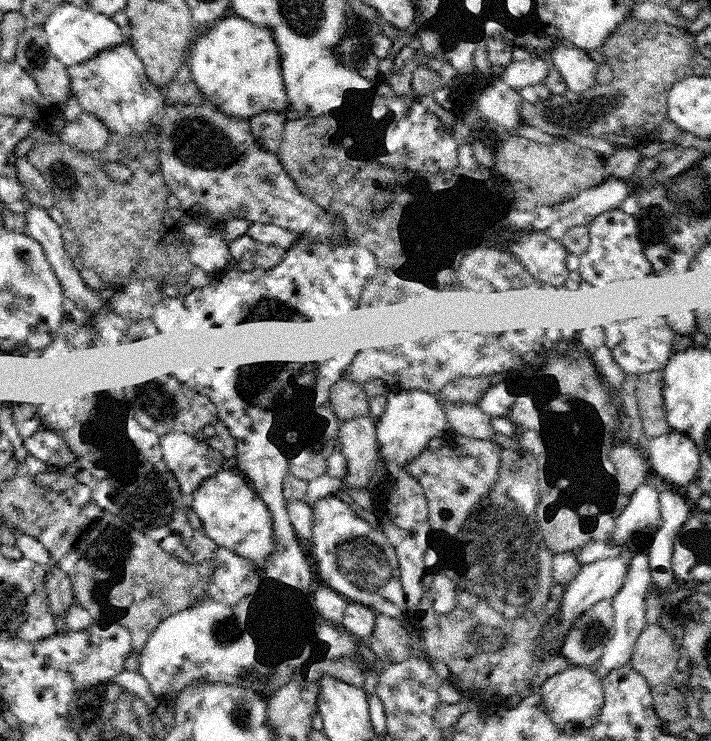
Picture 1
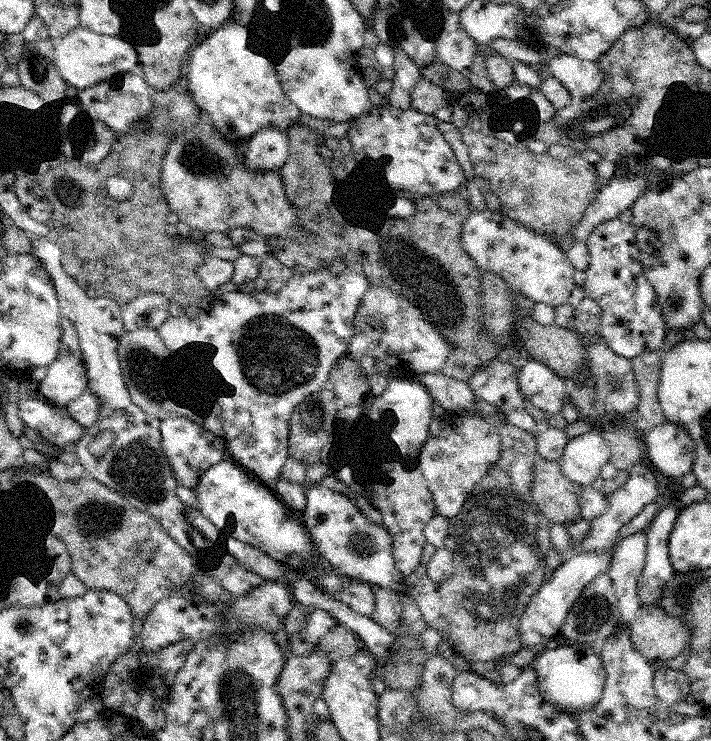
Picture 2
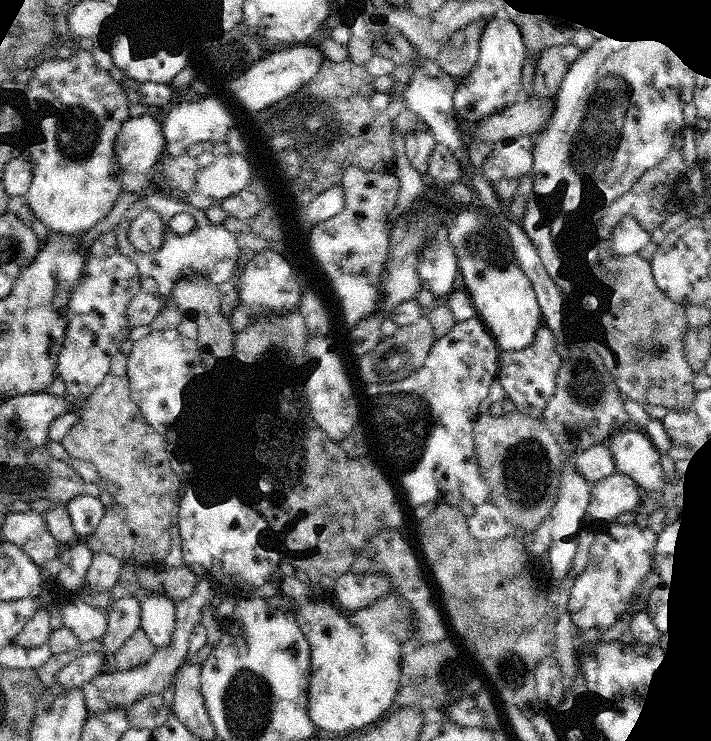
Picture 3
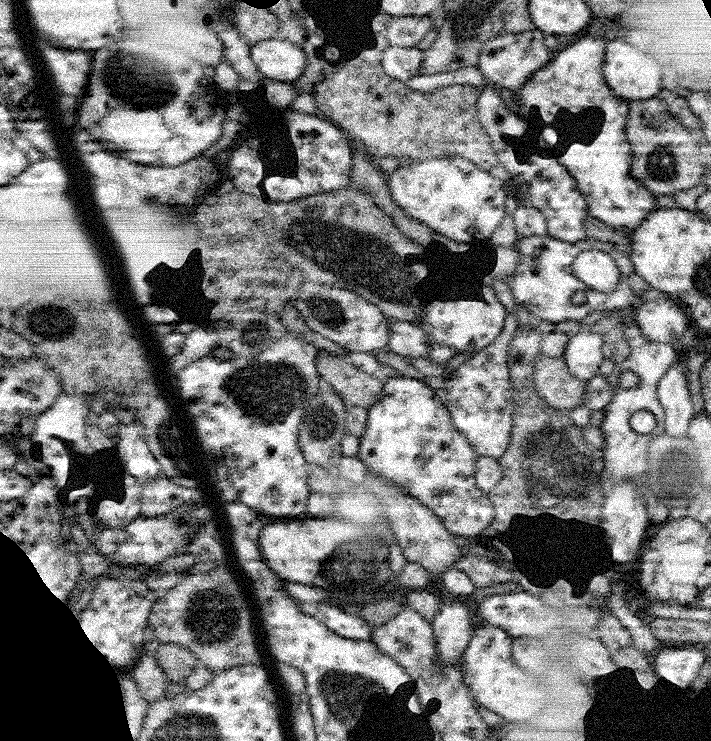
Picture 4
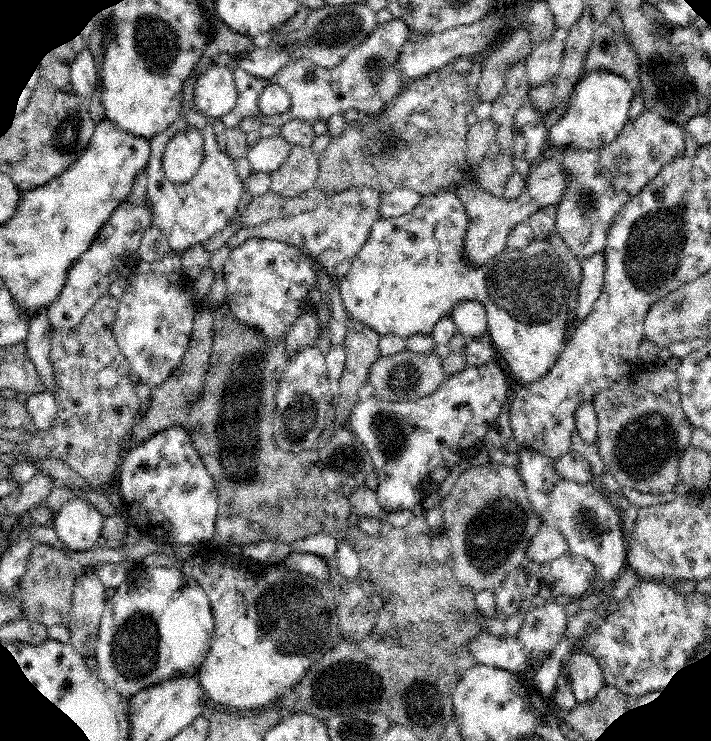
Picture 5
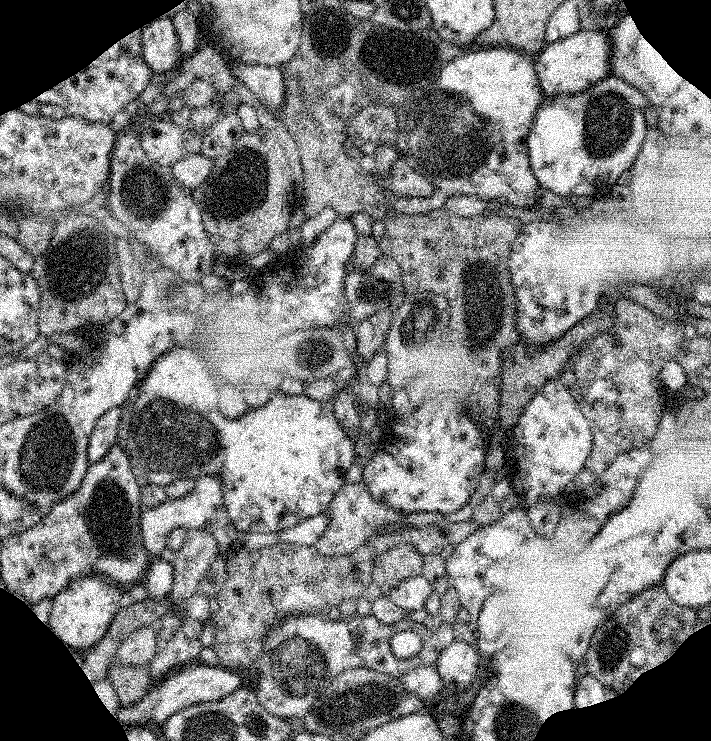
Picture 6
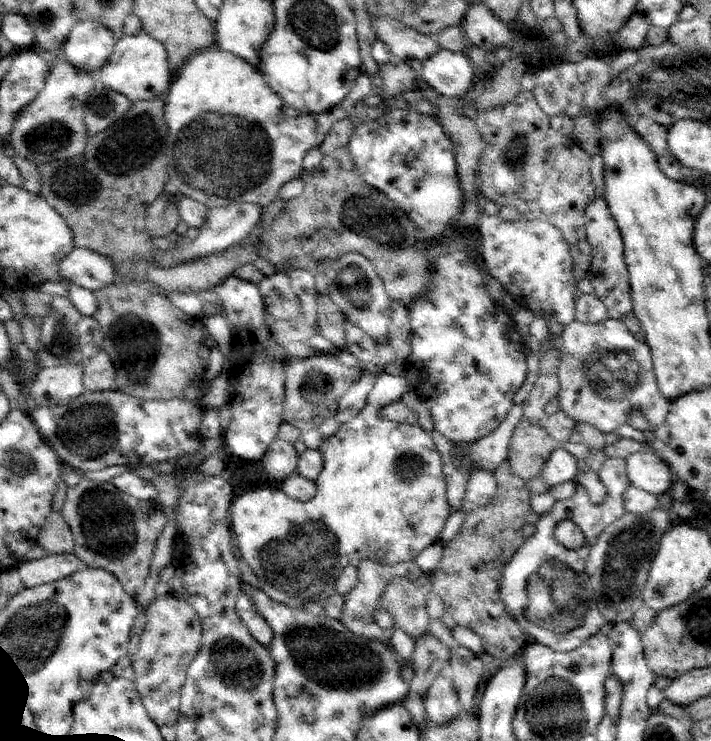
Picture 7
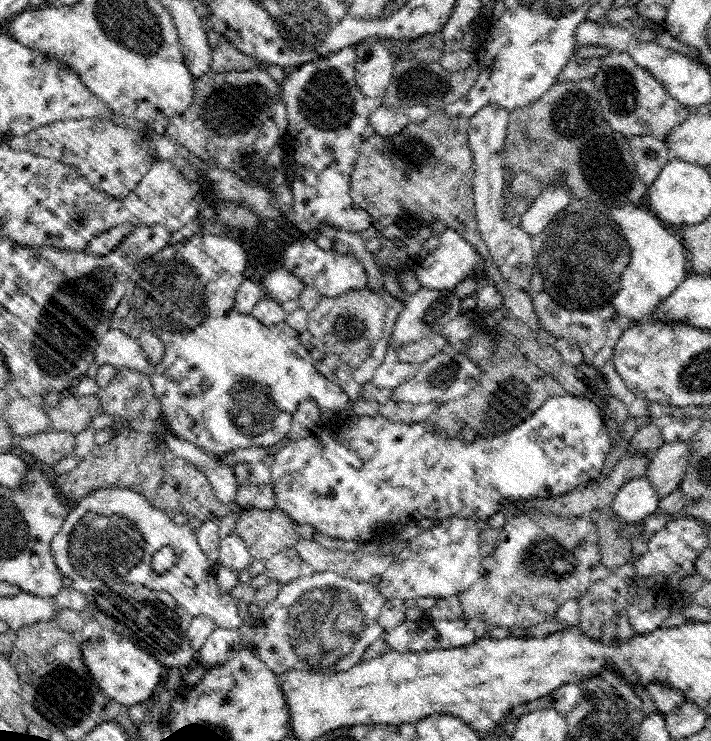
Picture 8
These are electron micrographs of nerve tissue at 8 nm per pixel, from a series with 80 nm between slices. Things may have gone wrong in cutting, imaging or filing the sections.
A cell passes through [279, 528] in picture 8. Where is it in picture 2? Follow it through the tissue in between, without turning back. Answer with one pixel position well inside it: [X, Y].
[558, 498]

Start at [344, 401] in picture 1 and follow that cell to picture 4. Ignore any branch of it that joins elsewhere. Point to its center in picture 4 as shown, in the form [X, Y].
[356, 387]

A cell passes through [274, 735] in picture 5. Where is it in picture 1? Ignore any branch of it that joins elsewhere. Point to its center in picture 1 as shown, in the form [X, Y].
[74, 34]

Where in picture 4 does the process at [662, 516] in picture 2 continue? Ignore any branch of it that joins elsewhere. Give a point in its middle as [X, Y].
[707, 437]

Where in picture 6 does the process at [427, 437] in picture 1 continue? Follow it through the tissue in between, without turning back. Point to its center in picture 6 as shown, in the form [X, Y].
[281, 463]

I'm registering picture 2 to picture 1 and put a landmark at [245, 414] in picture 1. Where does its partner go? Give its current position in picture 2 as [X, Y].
[244, 400]

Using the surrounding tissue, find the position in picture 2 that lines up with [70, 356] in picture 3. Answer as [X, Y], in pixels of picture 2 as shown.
[624, 245]

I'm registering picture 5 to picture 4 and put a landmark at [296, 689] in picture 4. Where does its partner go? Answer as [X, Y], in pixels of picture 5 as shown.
[662, 308]

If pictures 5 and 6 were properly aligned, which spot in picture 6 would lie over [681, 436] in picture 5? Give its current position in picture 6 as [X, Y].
[40, 268]

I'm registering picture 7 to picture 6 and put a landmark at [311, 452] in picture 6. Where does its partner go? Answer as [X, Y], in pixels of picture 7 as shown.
[393, 456]

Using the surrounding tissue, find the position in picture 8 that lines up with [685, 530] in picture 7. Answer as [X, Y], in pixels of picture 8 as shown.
[158, 679]

